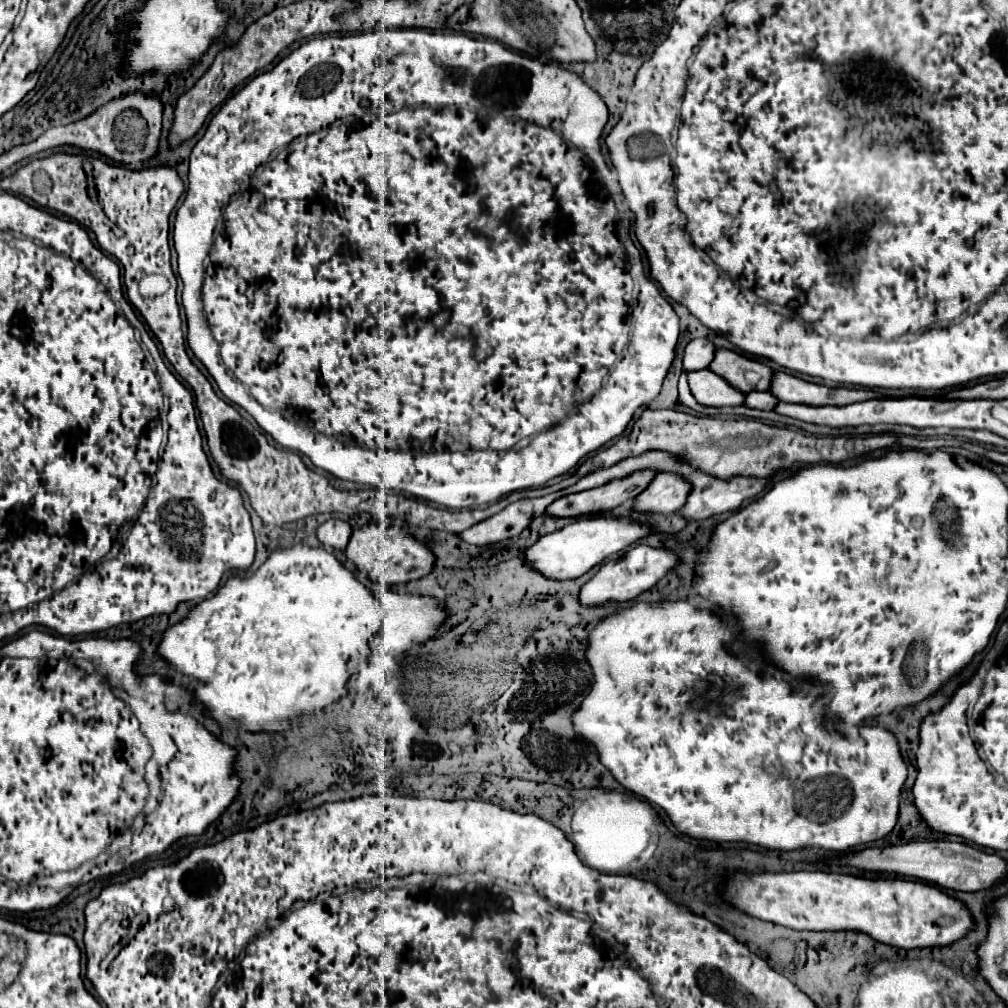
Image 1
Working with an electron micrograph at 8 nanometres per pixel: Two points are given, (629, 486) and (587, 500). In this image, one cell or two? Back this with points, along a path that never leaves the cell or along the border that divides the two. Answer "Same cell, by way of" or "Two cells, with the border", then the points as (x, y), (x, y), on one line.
Same cell, by way of (619, 489)

